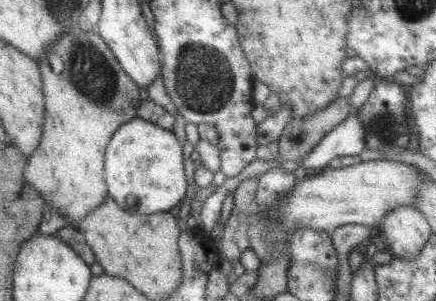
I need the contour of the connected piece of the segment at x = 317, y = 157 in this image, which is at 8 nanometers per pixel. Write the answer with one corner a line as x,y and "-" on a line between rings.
352,109
349,115
306,153
300,165
307,176
322,173
328,162
338,156
357,156
364,149
364,127
358,120
357,111

